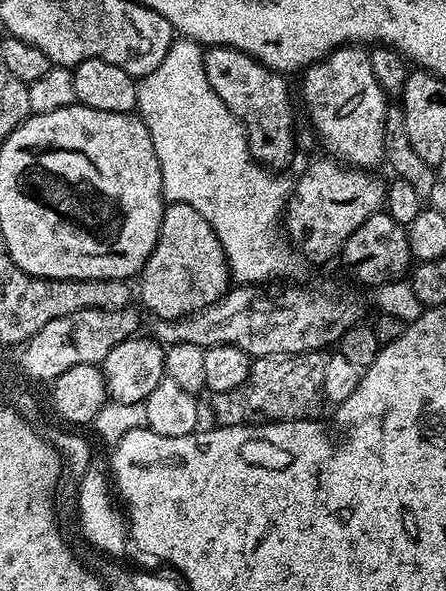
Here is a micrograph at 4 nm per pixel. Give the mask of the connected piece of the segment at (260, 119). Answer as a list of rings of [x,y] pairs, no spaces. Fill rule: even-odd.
[[[213,46],[204,50],[204,67],[206,76],[214,88],[214,92],[226,104],[226,108],[244,127],[248,135],[248,147],[252,157],[261,166],[268,167],[273,172],[283,171],[283,166],[288,166],[292,162],[292,153],[296,150],[296,134],[292,129],[296,126],[296,118],[292,115],[292,94],[288,91],[288,82],[283,73],[278,70],[271,70],[258,60],[254,60],[246,52],[235,50],[229,46]]]

